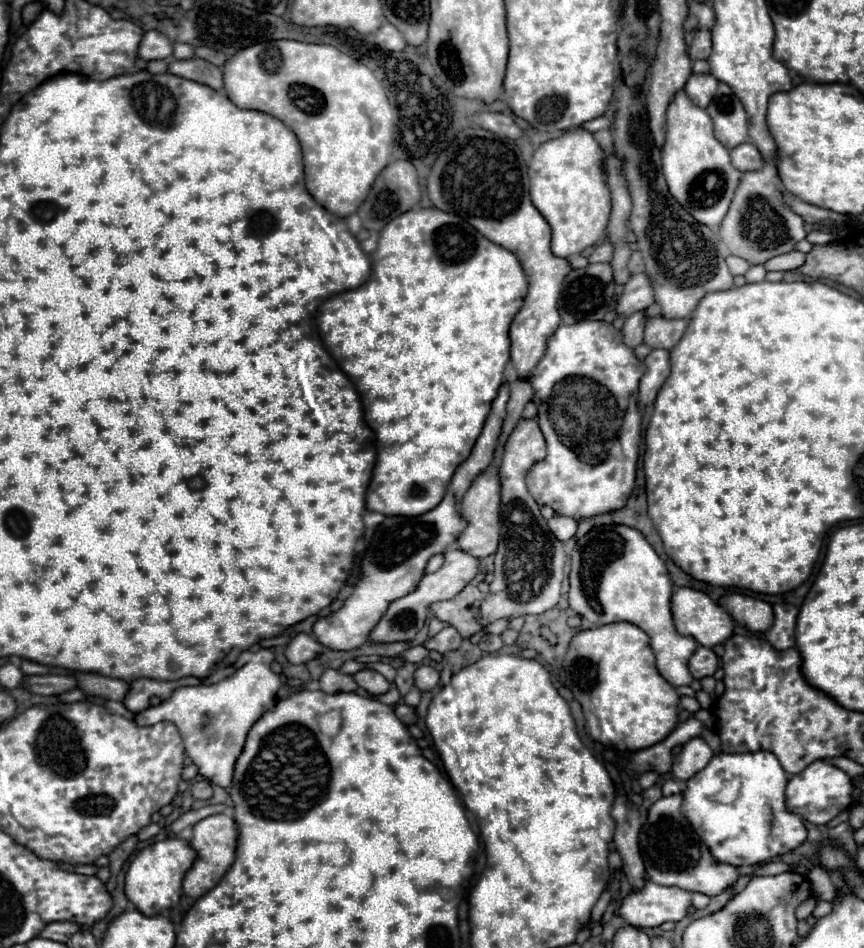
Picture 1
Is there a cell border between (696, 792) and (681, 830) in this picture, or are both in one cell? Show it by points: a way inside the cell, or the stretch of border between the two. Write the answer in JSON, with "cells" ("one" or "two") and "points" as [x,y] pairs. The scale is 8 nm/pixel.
{"cells":"two","points":[[682,793],[684,799],[681,811],[692,825],[694,832],[708,847],[708,850],[717,861],[737,867]]}

